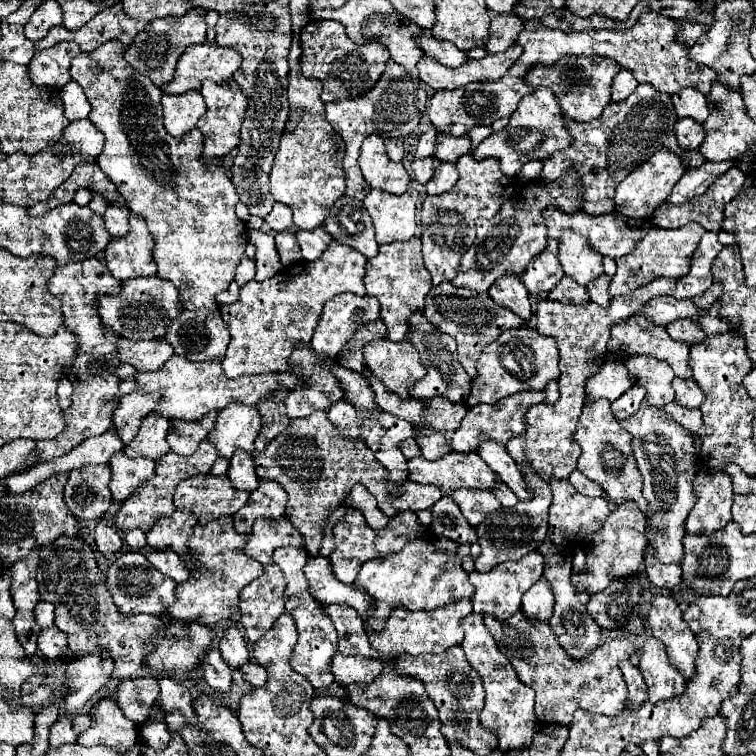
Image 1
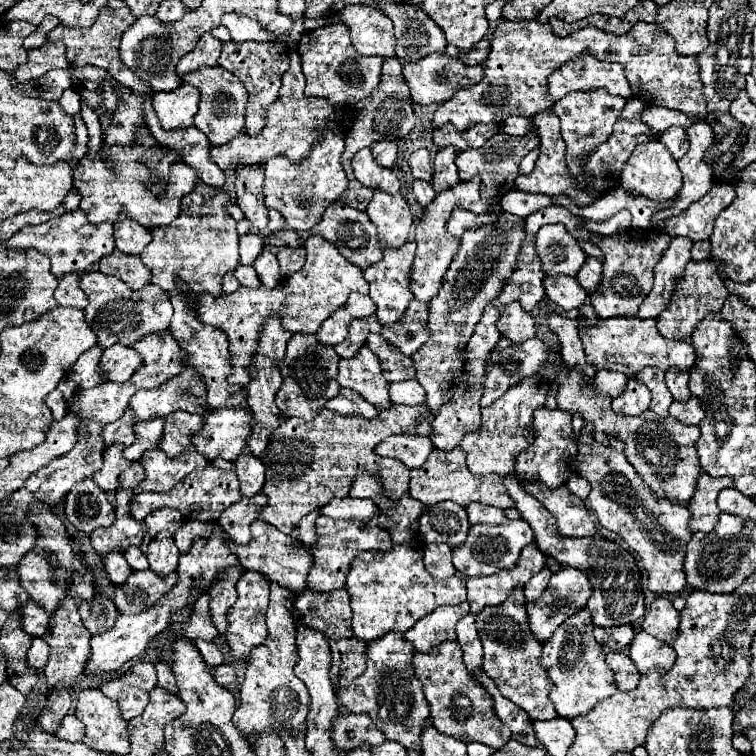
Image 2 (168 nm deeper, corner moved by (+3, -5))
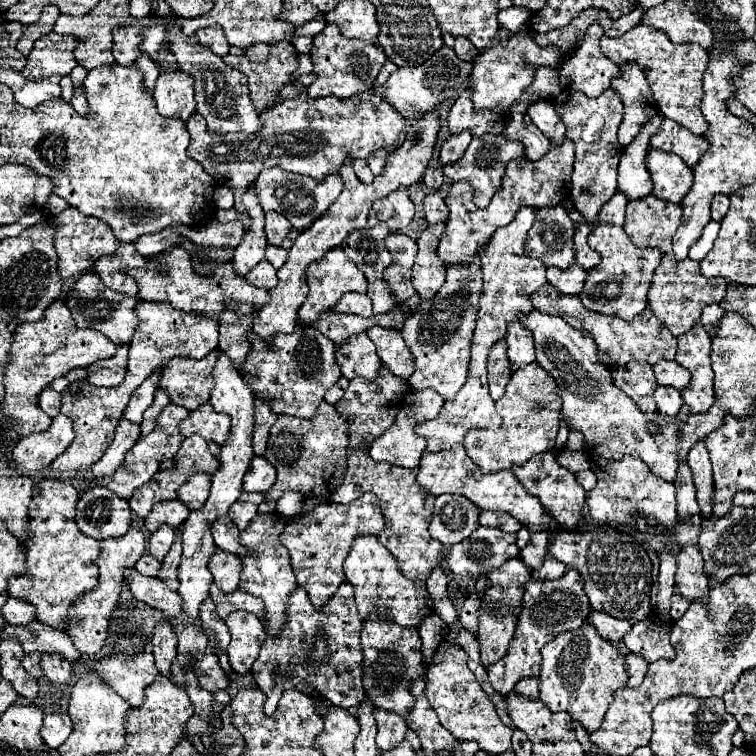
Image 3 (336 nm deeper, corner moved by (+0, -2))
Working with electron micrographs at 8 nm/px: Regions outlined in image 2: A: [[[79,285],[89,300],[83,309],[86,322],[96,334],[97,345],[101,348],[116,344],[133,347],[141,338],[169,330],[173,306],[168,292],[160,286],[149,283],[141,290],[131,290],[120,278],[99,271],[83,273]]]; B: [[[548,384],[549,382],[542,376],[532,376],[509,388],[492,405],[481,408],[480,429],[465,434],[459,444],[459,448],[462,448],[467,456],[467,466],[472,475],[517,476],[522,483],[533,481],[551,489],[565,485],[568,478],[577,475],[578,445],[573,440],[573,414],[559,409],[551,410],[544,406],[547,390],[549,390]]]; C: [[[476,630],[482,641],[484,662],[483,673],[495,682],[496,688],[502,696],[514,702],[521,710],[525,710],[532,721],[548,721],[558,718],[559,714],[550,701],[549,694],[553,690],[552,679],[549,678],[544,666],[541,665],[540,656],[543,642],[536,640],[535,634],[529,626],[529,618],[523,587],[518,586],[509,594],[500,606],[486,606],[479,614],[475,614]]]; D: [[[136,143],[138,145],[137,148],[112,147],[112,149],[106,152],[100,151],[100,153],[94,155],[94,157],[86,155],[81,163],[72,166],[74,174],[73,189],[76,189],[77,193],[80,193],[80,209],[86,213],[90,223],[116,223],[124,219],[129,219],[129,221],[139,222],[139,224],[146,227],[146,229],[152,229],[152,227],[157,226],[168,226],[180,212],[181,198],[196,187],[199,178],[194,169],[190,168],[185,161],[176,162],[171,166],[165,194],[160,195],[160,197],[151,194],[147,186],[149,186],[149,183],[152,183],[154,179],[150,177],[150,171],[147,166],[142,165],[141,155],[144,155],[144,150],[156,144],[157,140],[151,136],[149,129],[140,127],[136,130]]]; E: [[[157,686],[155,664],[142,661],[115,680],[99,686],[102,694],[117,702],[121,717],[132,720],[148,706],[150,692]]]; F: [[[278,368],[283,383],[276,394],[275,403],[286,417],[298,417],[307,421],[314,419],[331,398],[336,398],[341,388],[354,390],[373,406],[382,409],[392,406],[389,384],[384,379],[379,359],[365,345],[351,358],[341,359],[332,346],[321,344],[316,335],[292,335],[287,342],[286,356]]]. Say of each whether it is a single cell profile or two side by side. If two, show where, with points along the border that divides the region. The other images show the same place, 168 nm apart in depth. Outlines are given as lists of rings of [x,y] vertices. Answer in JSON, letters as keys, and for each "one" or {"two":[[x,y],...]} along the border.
{"A":"one","B":{"two":[[543,406],[539,407],[532,414],[532,440],[515,458],[515,475]]},"C":"one","D":"one","E":"one","F":{"two":[[340,358],[337,364],[336,381],[341,387]]}}

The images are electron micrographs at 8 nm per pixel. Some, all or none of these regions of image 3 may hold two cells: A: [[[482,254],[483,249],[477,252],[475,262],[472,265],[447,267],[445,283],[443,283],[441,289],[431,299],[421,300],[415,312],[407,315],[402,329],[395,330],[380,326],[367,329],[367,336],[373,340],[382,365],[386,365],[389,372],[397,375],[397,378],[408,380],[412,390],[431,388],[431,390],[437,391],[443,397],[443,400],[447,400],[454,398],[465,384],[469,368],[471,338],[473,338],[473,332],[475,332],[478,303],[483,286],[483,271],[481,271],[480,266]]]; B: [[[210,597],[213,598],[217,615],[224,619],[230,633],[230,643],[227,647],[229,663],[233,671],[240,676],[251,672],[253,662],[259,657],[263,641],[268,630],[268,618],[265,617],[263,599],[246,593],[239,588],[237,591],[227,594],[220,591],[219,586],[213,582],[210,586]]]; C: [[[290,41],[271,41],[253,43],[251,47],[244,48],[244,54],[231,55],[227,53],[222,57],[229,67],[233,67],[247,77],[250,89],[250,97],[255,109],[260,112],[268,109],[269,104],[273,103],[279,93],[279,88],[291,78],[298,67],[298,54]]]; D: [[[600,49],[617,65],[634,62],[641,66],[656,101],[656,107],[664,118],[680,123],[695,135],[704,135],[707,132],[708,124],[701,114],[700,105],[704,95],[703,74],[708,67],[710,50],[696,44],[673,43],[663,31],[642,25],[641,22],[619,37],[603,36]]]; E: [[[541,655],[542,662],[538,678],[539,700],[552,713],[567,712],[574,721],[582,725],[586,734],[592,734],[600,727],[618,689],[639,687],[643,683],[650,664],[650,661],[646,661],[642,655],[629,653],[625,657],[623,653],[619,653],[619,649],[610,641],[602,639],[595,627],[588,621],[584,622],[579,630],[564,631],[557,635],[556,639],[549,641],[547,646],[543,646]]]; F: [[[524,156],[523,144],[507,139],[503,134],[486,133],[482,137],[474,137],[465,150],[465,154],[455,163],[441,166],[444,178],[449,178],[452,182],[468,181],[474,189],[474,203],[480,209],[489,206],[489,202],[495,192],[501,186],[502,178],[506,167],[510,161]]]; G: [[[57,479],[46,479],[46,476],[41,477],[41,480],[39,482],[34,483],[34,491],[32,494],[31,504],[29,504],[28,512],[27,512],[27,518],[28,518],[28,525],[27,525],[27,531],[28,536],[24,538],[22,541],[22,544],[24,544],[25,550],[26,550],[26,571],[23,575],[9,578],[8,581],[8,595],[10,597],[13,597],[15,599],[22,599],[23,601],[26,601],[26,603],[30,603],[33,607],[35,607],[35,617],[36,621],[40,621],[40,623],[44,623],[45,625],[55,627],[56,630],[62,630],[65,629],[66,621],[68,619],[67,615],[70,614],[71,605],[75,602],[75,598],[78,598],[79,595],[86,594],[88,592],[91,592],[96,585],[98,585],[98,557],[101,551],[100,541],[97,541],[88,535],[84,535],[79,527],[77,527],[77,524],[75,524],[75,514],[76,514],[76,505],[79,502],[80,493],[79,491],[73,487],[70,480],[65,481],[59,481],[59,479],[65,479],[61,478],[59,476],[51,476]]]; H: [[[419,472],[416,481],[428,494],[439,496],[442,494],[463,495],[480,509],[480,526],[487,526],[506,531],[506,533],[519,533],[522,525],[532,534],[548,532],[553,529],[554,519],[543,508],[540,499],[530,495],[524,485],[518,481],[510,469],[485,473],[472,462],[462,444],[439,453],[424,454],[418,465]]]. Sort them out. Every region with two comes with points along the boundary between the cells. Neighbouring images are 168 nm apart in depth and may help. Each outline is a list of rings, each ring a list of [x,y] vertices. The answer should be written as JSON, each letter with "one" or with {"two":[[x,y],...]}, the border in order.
{"A":{"two":[[400,330],[404,343],[410,350],[413,358],[413,369],[408,379]]},"B":{"two":[[224,620],[233,611],[243,610],[251,612],[266,630]]},"C":{"two":[[275,41],[269,47],[269,54],[263,61],[256,61],[244,54]]},"D":"one","E":{"two":[[626,657],[625,669],[628,675],[626,686]]},"F":"one","G":"one","H":{"two":[[480,510],[488,509],[507,512],[521,526]]}}

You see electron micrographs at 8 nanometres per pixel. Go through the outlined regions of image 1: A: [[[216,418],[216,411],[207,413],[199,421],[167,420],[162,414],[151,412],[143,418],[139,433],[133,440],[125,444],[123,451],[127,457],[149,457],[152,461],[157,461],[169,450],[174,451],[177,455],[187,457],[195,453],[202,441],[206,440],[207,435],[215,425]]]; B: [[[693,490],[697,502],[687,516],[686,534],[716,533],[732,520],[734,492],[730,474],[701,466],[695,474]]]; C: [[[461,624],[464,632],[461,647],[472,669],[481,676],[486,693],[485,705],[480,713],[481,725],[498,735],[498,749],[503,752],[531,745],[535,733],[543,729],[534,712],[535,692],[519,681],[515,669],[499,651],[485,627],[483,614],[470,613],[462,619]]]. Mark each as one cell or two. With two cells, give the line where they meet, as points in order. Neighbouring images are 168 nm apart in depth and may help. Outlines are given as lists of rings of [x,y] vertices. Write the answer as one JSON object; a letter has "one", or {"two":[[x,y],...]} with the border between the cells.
{"A":{"two":[[170,420],[166,434],[166,441],[170,449]]},"B":"one","C":"one"}

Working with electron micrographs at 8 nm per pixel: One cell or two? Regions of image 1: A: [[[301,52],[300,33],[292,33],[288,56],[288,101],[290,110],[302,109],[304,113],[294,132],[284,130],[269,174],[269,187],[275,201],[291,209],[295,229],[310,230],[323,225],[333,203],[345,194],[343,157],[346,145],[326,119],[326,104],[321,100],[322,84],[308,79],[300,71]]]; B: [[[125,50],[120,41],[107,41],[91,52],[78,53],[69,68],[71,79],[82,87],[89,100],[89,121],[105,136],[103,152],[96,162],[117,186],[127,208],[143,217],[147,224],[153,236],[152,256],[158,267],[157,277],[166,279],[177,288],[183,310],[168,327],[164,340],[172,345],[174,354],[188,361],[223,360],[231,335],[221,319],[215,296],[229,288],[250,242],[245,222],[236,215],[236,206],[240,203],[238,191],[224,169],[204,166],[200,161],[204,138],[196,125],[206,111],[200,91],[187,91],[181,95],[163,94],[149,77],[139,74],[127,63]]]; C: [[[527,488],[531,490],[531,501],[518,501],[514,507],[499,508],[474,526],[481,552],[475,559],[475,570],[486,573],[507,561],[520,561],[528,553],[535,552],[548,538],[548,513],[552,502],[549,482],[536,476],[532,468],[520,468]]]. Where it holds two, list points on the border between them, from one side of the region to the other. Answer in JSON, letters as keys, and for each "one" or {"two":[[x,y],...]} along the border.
{"A":"one","B":{"two":[[163,94],[160,99],[160,105],[164,128],[173,136],[181,136],[196,128]]},"C":"one"}

